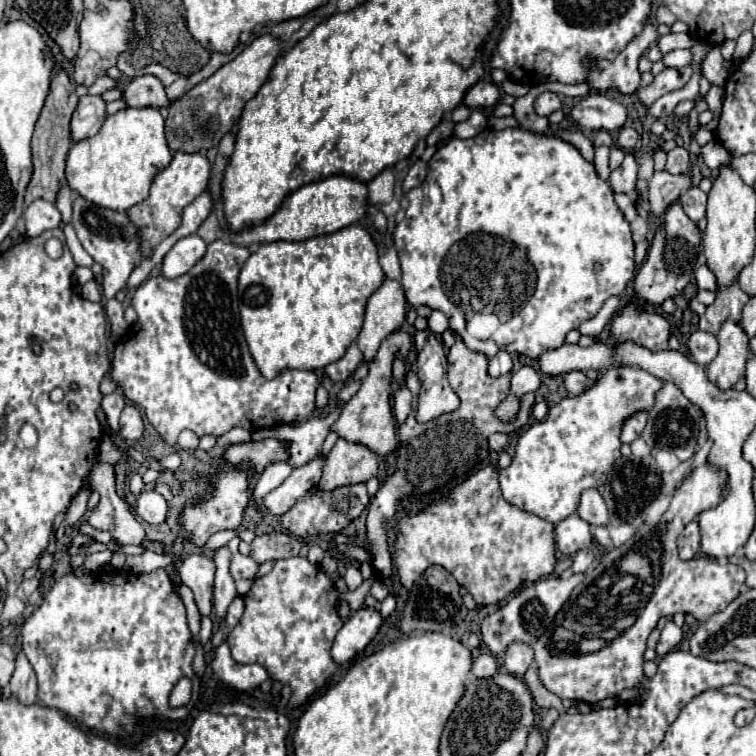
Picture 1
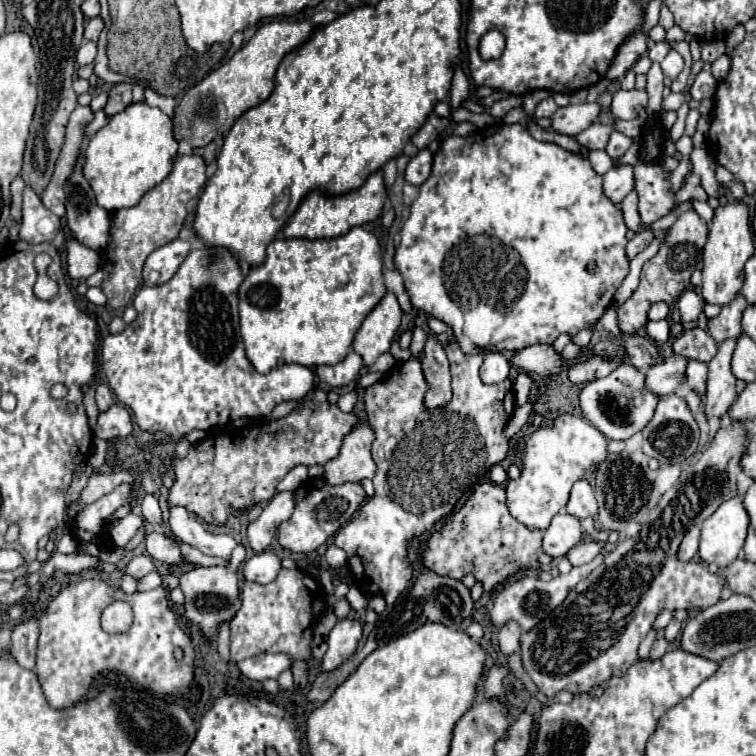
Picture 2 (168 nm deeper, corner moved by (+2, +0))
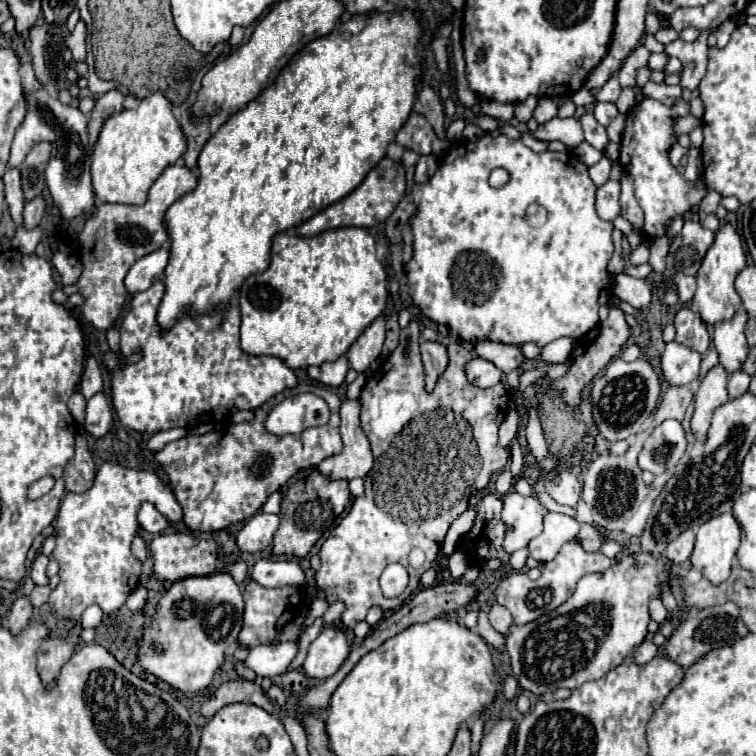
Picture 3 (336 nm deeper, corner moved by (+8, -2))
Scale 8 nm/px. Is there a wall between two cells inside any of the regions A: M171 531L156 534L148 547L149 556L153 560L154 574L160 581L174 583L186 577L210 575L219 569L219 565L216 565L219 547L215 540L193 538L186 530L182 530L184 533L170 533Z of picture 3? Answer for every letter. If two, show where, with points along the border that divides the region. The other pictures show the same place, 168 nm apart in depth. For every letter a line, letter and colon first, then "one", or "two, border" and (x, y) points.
A: one

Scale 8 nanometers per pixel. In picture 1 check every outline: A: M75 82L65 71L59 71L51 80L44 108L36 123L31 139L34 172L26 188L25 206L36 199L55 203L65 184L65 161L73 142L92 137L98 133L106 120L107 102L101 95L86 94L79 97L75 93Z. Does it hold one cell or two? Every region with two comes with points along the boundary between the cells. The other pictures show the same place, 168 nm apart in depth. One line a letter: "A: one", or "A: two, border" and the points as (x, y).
A: two, border (79, 98), (70, 118), (70, 133), (73, 141)

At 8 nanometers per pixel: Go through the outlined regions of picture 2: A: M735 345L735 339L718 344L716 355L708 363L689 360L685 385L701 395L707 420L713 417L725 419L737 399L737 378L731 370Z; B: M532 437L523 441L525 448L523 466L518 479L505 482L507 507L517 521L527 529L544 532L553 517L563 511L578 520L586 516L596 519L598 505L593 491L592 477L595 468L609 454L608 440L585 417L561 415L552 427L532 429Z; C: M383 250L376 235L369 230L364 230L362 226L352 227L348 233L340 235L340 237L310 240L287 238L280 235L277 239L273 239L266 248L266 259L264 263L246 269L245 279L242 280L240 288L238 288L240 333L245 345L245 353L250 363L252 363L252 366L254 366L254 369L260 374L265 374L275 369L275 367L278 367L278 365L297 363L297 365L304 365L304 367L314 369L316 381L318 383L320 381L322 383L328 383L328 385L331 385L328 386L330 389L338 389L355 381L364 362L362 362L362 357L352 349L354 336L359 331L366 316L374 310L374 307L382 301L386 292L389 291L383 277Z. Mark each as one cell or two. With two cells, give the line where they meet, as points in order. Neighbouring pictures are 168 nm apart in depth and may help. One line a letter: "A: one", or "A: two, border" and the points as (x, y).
A: two, border (707, 363), (706, 386), (702, 396)
B: two, border (589, 480), (579, 480), (571, 486), (564, 510)
C: two, border (352, 349), (342, 360), (334, 364), (320, 364), (314, 369)

